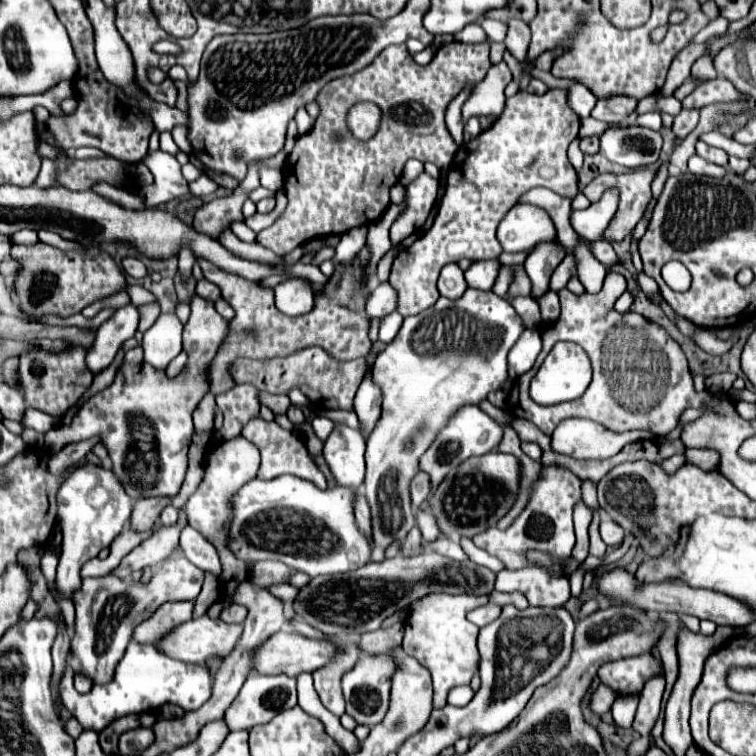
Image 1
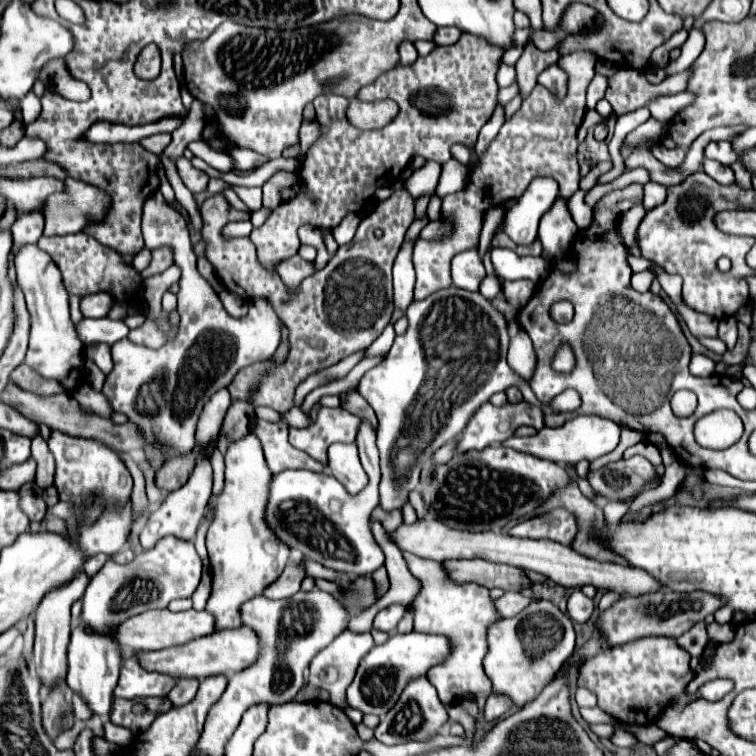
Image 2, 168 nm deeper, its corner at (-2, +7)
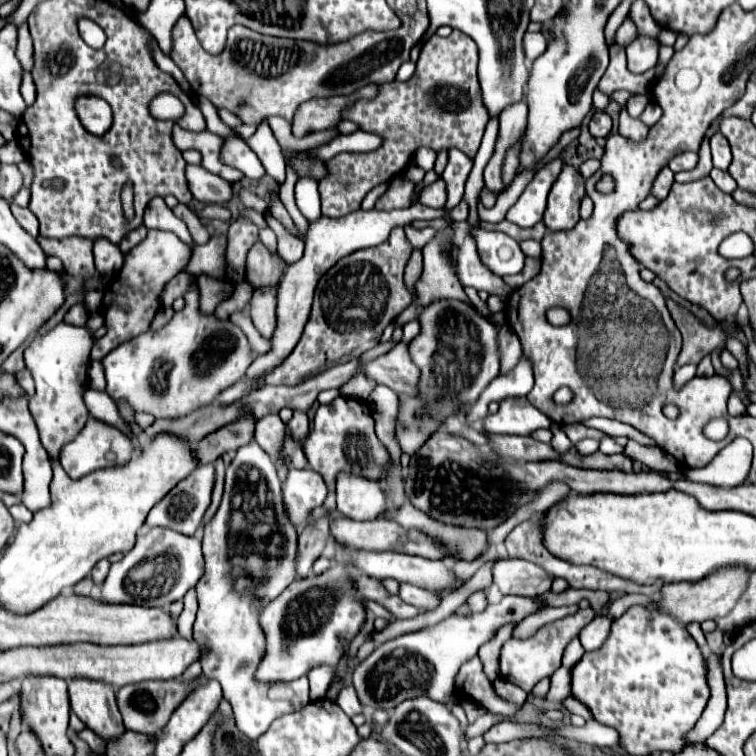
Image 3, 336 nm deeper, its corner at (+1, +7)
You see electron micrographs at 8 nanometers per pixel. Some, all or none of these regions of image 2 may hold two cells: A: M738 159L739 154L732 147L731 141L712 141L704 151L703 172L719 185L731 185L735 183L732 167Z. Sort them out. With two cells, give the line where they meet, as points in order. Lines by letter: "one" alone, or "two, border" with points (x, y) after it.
A: two, border (704, 158), (712, 159), (731, 167)

